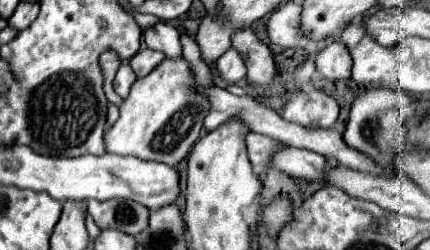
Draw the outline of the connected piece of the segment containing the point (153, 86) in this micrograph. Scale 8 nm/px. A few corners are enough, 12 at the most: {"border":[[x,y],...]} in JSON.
{"border":[[183,57],[133,83],[109,153],[177,165],[207,97]]}

